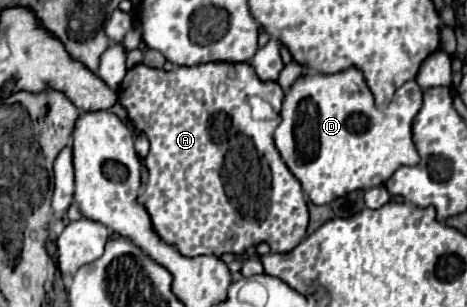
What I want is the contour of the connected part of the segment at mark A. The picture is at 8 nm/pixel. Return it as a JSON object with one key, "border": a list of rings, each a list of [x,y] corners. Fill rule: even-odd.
{"border":[[[141,63],[127,71],[119,87],[119,103],[127,109],[135,129],[145,133],[151,141],[151,151],[145,157],[147,185],[139,199],[147,207],[161,239],[173,243],[183,255],[241,253],[261,241],[269,243],[273,253],[289,253],[307,233],[309,211],[305,195],[297,179],[293,179],[291,171],[285,167],[281,155],[277,155],[277,147],[273,147],[273,131],[277,123],[255,121],[247,103],[249,95],[267,99],[275,111],[281,109],[285,97],[279,83],[263,83],[257,79],[249,63],[233,67],[227,63],[207,63],[199,67],[177,67],[171,71],[153,69]],[[249,147],[253,147],[253,153],[247,157]],[[231,149],[235,155],[239,151],[239,155],[235,157]]]}

